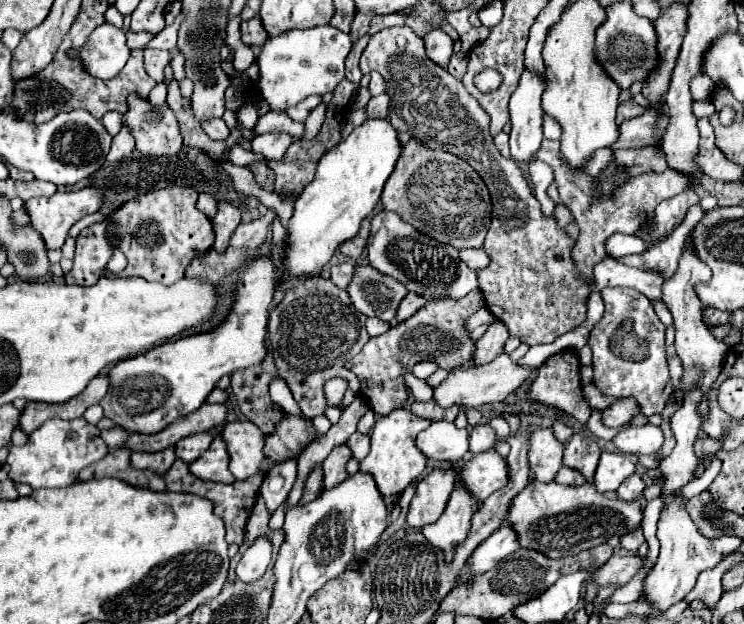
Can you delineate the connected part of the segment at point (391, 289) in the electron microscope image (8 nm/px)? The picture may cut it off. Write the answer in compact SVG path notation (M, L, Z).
M357 266L355 276L347 288L353 306L369 316L383 322L391 322L399 308L401 298L407 294L399 280L377 272L371 266Z

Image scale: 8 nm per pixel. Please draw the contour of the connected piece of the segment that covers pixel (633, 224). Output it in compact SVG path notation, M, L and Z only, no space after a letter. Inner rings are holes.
M543 140L541 148L537 150L535 160L541 160L553 168L553 174L555 174L555 180L559 186L559 196L561 196L561 200L565 200L567 208L573 212L573 216L579 224L581 234L579 234L577 246L573 250L573 260L577 262L581 276L591 284L591 288L593 288L591 268L597 260L601 260L605 256L605 248L603 248L605 240L615 232L635 234L637 228L641 228L641 220L647 220L647 216L653 214L657 204L689 190L689 176L681 176L679 172L671 172L671 168L669 168L661 174L645 172L641 176L629 178L625 184L621 184L621 188L617 188L617 192L613 192L613 198L609 196L609 200L593 200L593 192L597 192L595 178L585 172L573 172L569 166L565 166L559 160L559 142ZM569 198L573 198L573 200L569 200Z

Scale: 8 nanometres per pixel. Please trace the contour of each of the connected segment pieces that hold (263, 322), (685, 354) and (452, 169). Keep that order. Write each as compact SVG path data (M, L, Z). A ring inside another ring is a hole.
M261 258L249 266L237 284L233 310L217 330L179 338L141 356L117 362L109 372L109 392L99 402L103 414L127 432L157 434L173 420L195 412L217 386L221 376L229 376L235 370L247 368L251 364L259 364L265 358L267 348L267 308L273 298L273 290L281 280L281 270L277 270L277 264L269 262L269 258Z
M685 244L681 250L681 256L679 256L679 266L677 266L675 274L663 282L663 302L667 304L669 312L673 314L675 348L677 348L677 356L683 364L681 394L689 394L693 390L701 392L701 400L697 402L697 414L701 416L701 422L705 422L709 416L707 394L715 386L715 382L723 370L725 354L727 354L727 346L723 342L715 340L713 334L709 332L709 328L701 322L701 302L697 300L695 286L697 286L697 282L703 282L709 278L711 278L711 272L709 272L707 264L697 256L697 252L693 252L693 244Z
M417 140L403 146L401 158L381 194L381 204L385 210L397 212L419 232L455 248L483 246L493 206L481 176L473 174L471 166L465 166L465 160L443 150L433 150Z

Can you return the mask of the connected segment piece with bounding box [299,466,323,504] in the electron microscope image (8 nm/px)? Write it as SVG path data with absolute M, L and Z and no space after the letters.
M317 466L311 474L309 474L309 480L305 482L305 490L303 490L303 496L299 500L299 504L307 504L311 502L313 498L317 498L323 490L323 470Z

